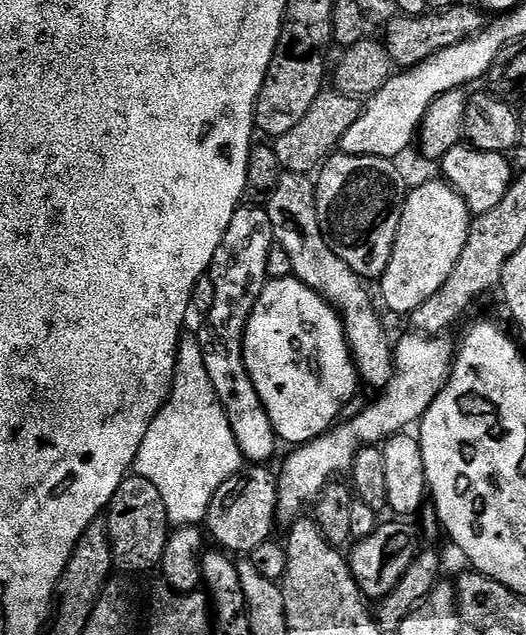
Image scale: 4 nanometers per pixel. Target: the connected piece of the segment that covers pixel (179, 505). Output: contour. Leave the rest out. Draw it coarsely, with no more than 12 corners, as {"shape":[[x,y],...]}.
{"shape":[[200,339],[177,344],[173,389],[136,475],[170,525],[197,526],[243,457]]}

